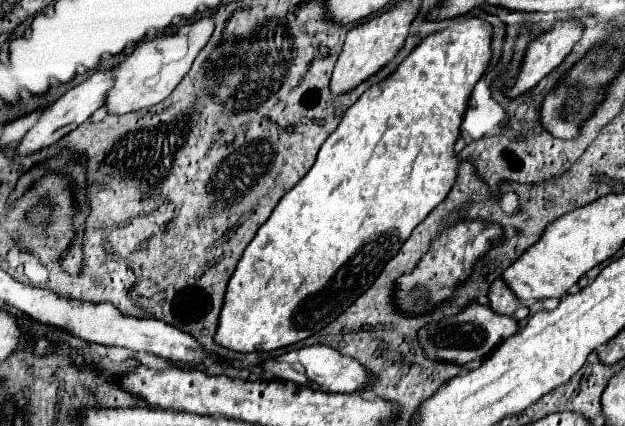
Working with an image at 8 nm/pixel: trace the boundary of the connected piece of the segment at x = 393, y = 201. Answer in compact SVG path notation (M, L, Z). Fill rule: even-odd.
M476 16L462 18L462 20L454 22L454 24L450 24L446 30L434 32L434 34L426 36L424 40L420 40L416 44L416 48L410 52L410 56L404 58L404 62L388 78L384 78L382 82L372 84L346 110L340 126L322 144L322 148L318 152L318 160L312 166L312 170L288 194L284 194L284 198L276 204L272 216L266 220L266 224L262 224L262 228L258 230L254 240L244 250L244 256L236 266L236 274L232 274L232 278L228 282L224 308L220 312L218 332L214 336L214 340L218 344L222 344L222 346L226 346L230 350L236 350L236 352L254 352L254 350L270 352L270 350L276 350L276 348L296 344L296 342L316 334L318 330L322 330L328 322L336 320L360 294L364 294L372 286L372 282L378 278L378 274L382 272L386 262L402 248L402 244L408 240L412 230L420 222L424 222L424 218L448 196L450 188L454 186L456 176L458 176L458 166L460 166L458 152L454 150L456 142L460 138L460 126L462 126L464 112L466 112L468 100L472 96L472 90L474 90L476 82L482 78L482 74L486 72L490 60L492 60L492 26L486 20L476 18Z

